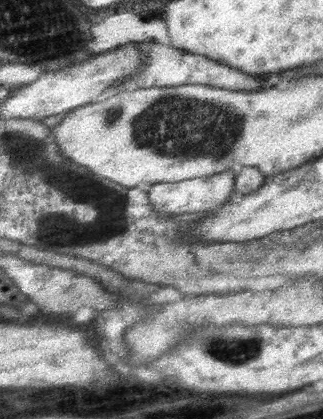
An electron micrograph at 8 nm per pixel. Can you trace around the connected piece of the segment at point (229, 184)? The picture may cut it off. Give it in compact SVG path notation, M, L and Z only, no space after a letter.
M230 169L219 174L183 180L179 183L158 183L149 188L147 195L151 206L163 214L177 215L185 214L185 212L211 211L223 206L235 192L235 180L237 175Z

